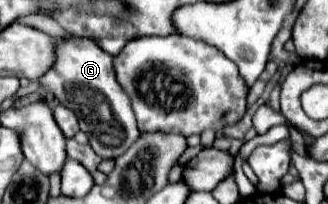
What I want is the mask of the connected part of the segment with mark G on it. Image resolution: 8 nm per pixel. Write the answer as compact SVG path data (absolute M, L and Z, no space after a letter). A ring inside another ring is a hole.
M85 36L55 40L55 64L37 80L37 84L63 106L77 112L75 116L79 118L79 126L83 132L87 132L89 144L99 156L117 158L139 138L141 132L131 110L131 100L115 80L113 56L105 52L97 40ZM101 104L109 104L109 116L101 114Z

